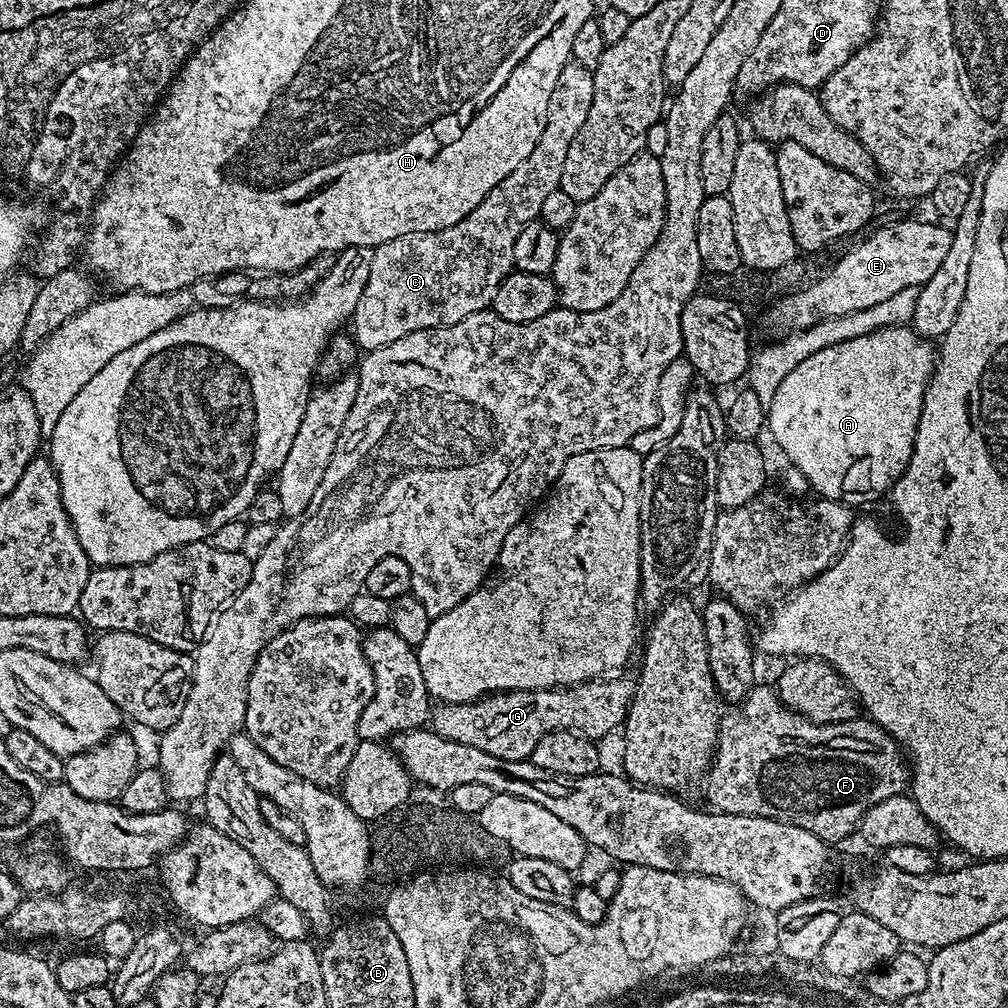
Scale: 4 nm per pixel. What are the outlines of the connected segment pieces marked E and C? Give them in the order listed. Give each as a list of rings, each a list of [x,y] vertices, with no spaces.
[[[897,218],[890,226],[882,226],[877,232],[870,234],[870,238],[866,238],[866,242],[862,242],[862,246],[850,250],[850,254],[846,254],[846,258],[842,258],[842,262],[838,262],[838,266],[834,266],[834,270],[830,274],[826,274],[826,278],[816,280],[809,288],[803,288],[801,292],[780,297],[767,309],[769,326],[777,328],[780,334],[802,331],[822,320],[867,310],[870,306],[886,301],[886,298],[893,297],[898,291],[907,287],[920,288],[945,261],[946,254],[950,249],[953,229],[943,223],[935,223],[927,224],[924,220]]]
[[[575,62],[565,63],[562,74],[556,76],[554,90],[548,92],[546,122],[530,154],[521,164],[517,164],[514,171],[508,172],[506,178],[502,178],[474,210],[463,213],[449,228],[414,230],[409,236],[393,236],[385,244],[375,245],[370,282],[366,282],[366,290],[362,290],[362,298],[358,298],[358,306],[350,317],[351,335],[361,349],[381,348],[390,342],[398,342],[398,338],[406,338],[406,334],[411,332],[457,324],[462,322],[462,318],[483,312],[491,305],[498,286],[513,271],[514,242],[518,234],[522,234],[525,226],[541,215],[548,195],[560,187],[562,166],[566,166],[566,150],[570,150],[574,134],[582,130],[594,102],[592,74],[593,69],[586,66]]]

